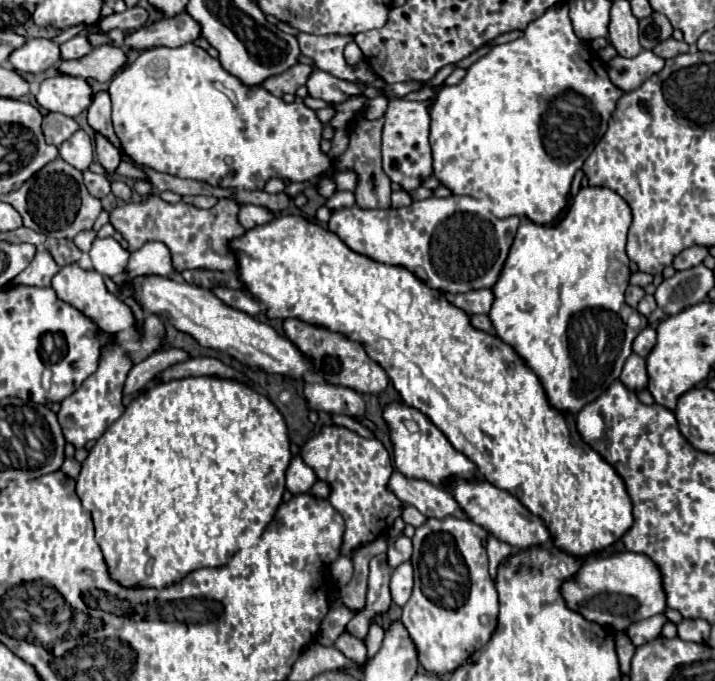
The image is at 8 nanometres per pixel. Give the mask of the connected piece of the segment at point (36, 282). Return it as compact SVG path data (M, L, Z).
M40 248L36 252L34 260L12 282L8 282L6 288L14 288L14 286L50 286L50 280L58 270L60 268L52 260L52 256L48 256L48 252L44 252L44 248Z

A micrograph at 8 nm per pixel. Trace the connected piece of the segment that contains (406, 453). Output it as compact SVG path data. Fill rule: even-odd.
M392 402L392 404L384 406L382 418L390 428L390 442L394 448L394 468L398 472L402 472L404 476L426 480L436 486L444 484L444 480L448 480L448 476L474 476L476 466L462 452L458 452L450 444L446 434L442 430L438 430L428 420L428 416L424 416L420 410L406 406L404 402ZM406 424L416 424L418 430L412 432L406 428Z

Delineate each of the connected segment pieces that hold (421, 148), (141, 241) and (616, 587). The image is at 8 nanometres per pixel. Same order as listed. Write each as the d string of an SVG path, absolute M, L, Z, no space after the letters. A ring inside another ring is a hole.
M394 98L388 104L384 114L384 130L382 130L382 166L392 182L400 184L404 190L414 190L422 184L424 178L432 176L432 148L428 142L428 126L430 114L428 106L432 100L424 102L408 102L402 98Z
M150 196L140 204L130 202L114 208L110 212L110 224L126 238L130 252L140 250L146 242L152 240L166 244L172 256L172 268L178 274L196 268L226 272L226 270L236 270L236 256L228 248L228 242L244 234L244 228L240 226L236 214L238 214L238 204L232 204L232 200L218 200L214 208L202 210L184 202L170 204L158 196Z
M618 552L586 560L578 574L562 584L562 596L568 608L580 612L586 620L612 628L612 632L624 632L630 624L664 614L668 608L662 572L646 554L636 552Z

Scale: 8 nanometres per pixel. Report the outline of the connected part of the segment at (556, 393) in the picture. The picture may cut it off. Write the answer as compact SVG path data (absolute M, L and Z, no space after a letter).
M582 188L558 226L538 226L522 218L510 254L492 286L494 302L488 318L494 336L514 348L540 378L550 406L562 414L578 414L586 404L602 396L618 380L626 358L632 354L632 342L638 330L628 326L634 308L624 302L630 280L630 260L624 250L630 224L632 212L616 192L608 188Z

